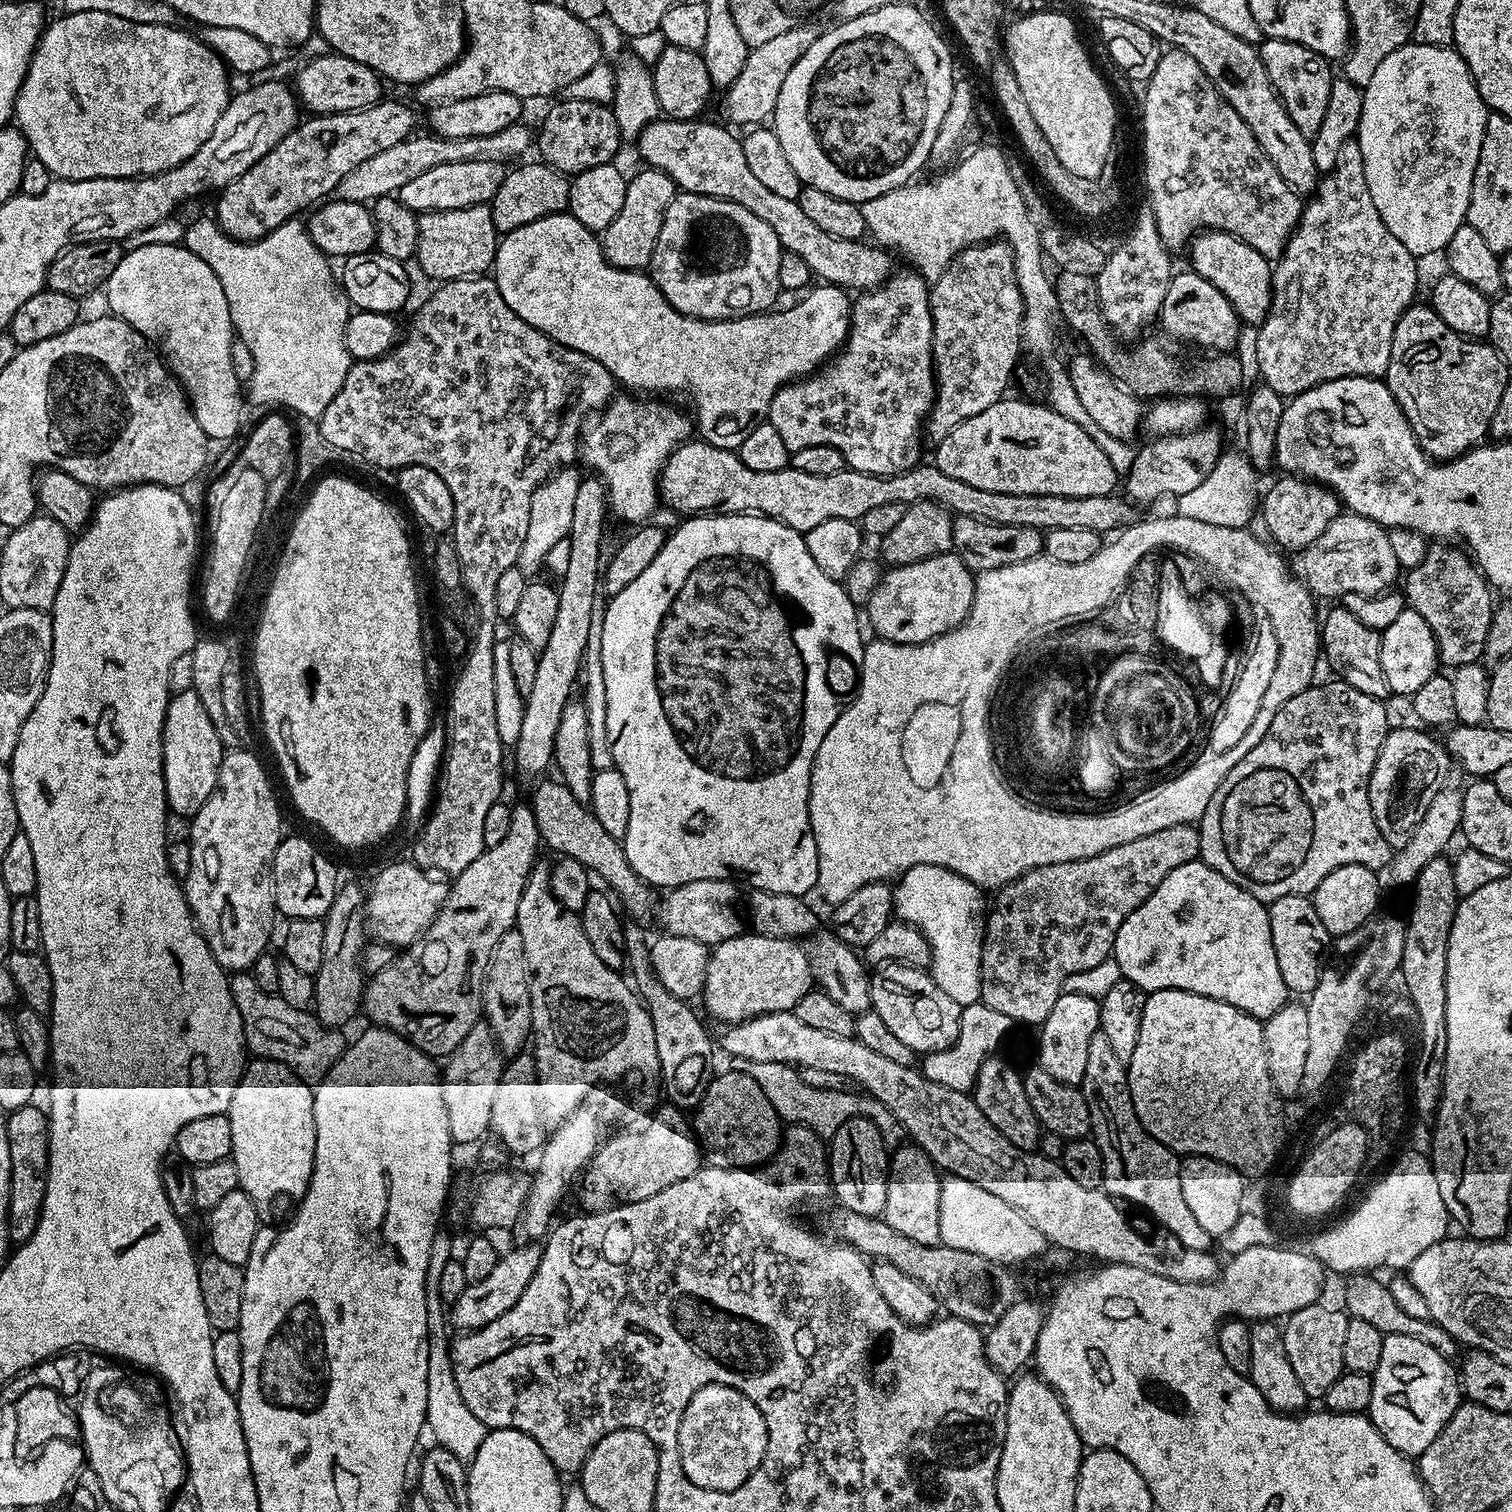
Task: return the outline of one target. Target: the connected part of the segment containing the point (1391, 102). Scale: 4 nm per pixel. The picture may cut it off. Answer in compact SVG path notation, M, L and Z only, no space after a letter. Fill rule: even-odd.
M1415 42L1404 44L1379 64L1374 78L1370 78L1370 82L1364 87L1362 118L1354 139L1362 150L1362 166L1366 166L1366 186L1370 186L1370 198L1374 198L1374 207L1378 210L1382 222L1386 222L1386 230L1390 230L1390 234L1394 234L1394 238L1398 238L1398 242L1402 242L1402 246L1406 246L1406 250L1410 250L1412 256L1423 258L1431 252L1443 253L1445 246L1450 242L1450 237L1454 235L1454 230L1458 230L1458 226L1467 221L1470 190L1474 186L1474 170L1478 166L1478 154L1482 150L1482 138L1486 134L1489 115L1490 109L1484 103L1482 94L1478 94L1478 86L1466 62L1452 46L1439 48Z

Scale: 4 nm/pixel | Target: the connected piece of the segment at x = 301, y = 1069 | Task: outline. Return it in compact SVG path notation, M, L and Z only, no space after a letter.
M247 971L235 973L229 979L228 985L230 986L230 994L234 998L234 1006L238 1006L238 1014L242 1018L247 1051L253 1057L261 1060L273 1060L286 1065L287 1068L292 1069L292 1073L299 1080L304 1081L309 1086L320 1084L326 1078L329 1068L333 1064L337 1064L340 1055L344 1053L346 1040L340 1037L341 1033L336 1030L329 1031L311 1011L294 1010L294 1006L282 1002L279 994L262 990L262 986L258 986L258 982L254 982L254 978Z

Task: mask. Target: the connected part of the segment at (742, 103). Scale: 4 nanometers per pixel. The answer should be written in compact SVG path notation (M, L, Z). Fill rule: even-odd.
M802 22L796 28L786 30L786 34L778 34L770 38L770 42L757 44L749 51L746 66L742 66L742 74L738 74L732 85L722 92L723 119L729 125L760 126L765 123L767 116L769 119L775 113L778 94L782 90L782 82L786 82L786 74L790 74L790 66L794 66L794 62L798 62L798 58L806 54L806 50L817 38L817 29L812 29L810 25L811 23Z

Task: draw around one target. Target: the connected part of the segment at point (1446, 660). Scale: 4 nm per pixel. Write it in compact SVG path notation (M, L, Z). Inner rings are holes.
M1452 542L1433 543L1422 562L1407 569L1402 587L1407 607L1426 618L1426 626L1434 634L1440 664L1448 670L1477 663L1483 657L1494 611L1493 589L1471 555L1456 546Z

